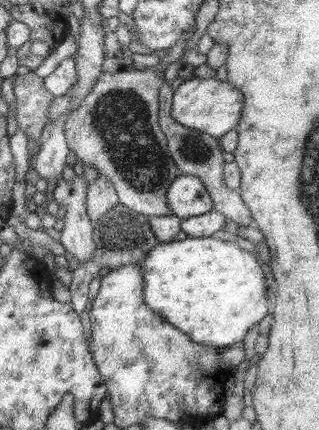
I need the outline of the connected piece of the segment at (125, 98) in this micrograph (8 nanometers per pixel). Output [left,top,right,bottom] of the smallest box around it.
[47,27,195,218]

